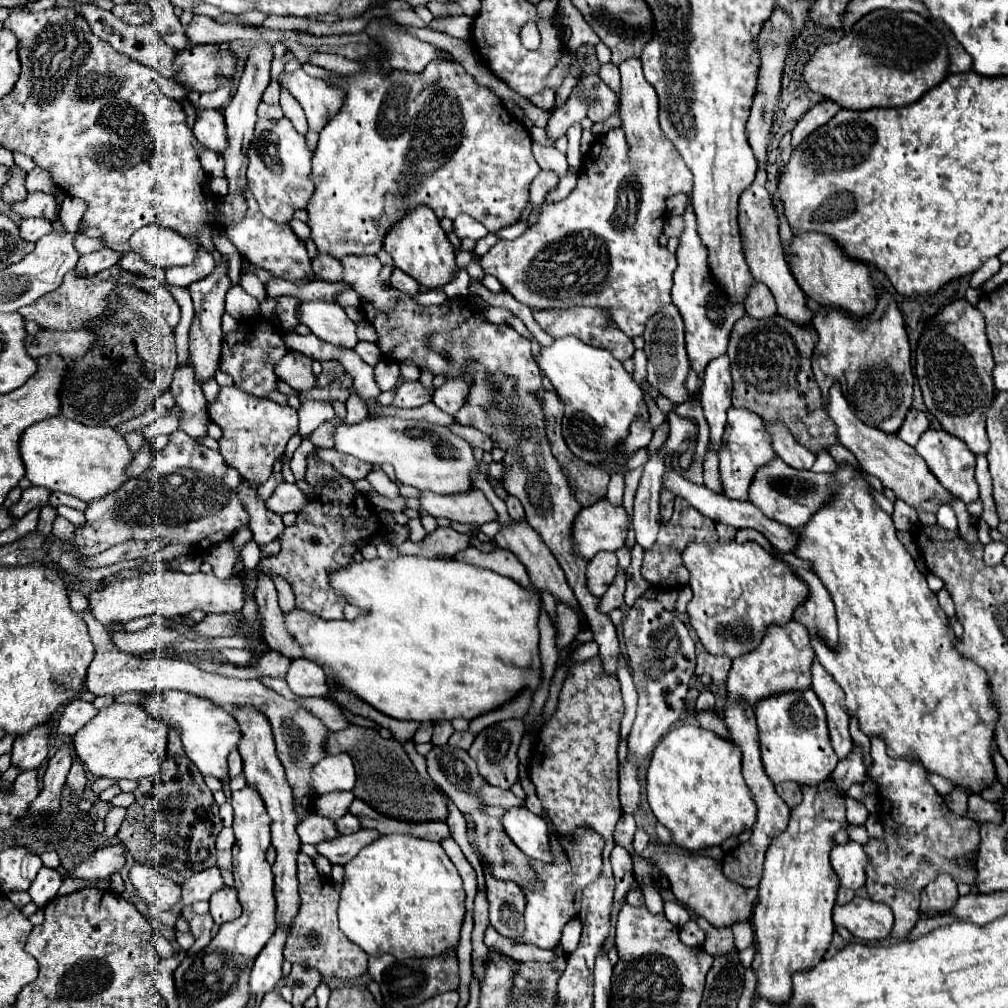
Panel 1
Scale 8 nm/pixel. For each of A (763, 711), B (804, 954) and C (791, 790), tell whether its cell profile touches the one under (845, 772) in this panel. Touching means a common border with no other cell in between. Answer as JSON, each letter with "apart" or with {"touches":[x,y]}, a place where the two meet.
{"A":{"touches":[834,767]},"B":{"touches":[837,785]},"C":"apart"}

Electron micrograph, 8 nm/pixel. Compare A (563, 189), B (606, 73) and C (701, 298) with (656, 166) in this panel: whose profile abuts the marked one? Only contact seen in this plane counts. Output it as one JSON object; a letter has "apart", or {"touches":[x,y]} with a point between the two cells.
{"A":{"touches":[568,193]},"B":{"touches":[620,80]},"C":{"touches":[672,277]}}

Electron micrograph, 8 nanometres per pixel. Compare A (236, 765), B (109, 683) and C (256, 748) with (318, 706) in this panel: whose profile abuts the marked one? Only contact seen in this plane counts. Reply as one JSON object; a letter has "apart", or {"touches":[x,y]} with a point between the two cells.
{"A":"apart","B":{"touches":[312,714]},"C":"apart"}

